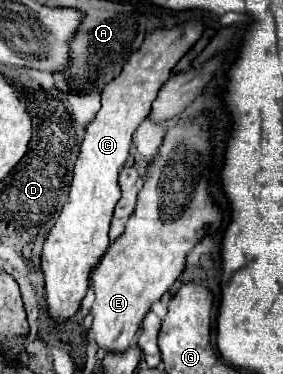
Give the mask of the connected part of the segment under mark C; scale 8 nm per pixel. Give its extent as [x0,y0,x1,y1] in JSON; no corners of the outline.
[42,22,200,324]

